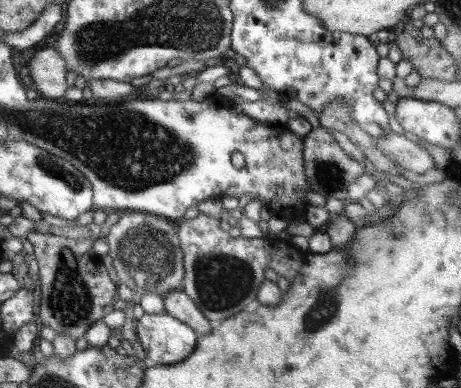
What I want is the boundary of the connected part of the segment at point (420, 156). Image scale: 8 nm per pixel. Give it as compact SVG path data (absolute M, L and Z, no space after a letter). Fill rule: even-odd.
M396 127L392 129L387 135L374 138L378 150L402 168L418 174L436 167L430 153L423 146L404 137L402 131Z

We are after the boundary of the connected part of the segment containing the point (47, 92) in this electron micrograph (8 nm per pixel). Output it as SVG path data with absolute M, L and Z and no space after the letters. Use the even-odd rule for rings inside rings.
M40 49L29 63L33 87L41 98L64 98L69 86L66 83L67 62L58 49Z

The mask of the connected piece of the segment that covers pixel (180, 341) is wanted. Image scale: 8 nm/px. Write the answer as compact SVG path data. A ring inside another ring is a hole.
M166 311L144 313L137 321L136 332L140 344L154 364L174 364L194 352L199 339L196 332Z

